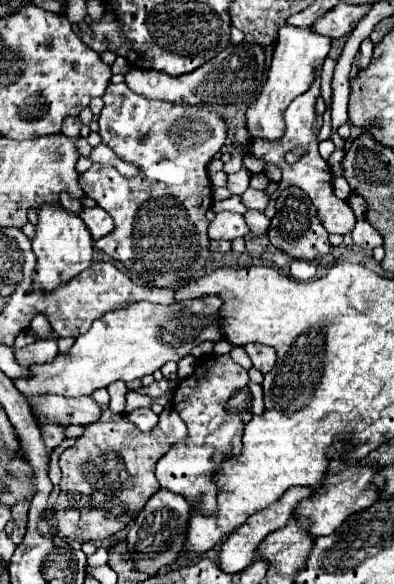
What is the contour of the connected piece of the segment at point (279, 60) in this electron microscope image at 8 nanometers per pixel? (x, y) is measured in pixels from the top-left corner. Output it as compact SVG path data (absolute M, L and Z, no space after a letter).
M283 25L279 29L279 39L275 45L267 81L265 81L259 97L255 99L255 103L251 103L249 109L245 111L247 131L249 131L251 139L275 141L285 133L285 121L283 121L285 109L297 95L305 93L311 87L311 83L315 79L315 67L319 67L325 61L329 49L331 49L331 39L313 33L311 27L297 29L291 25Z

